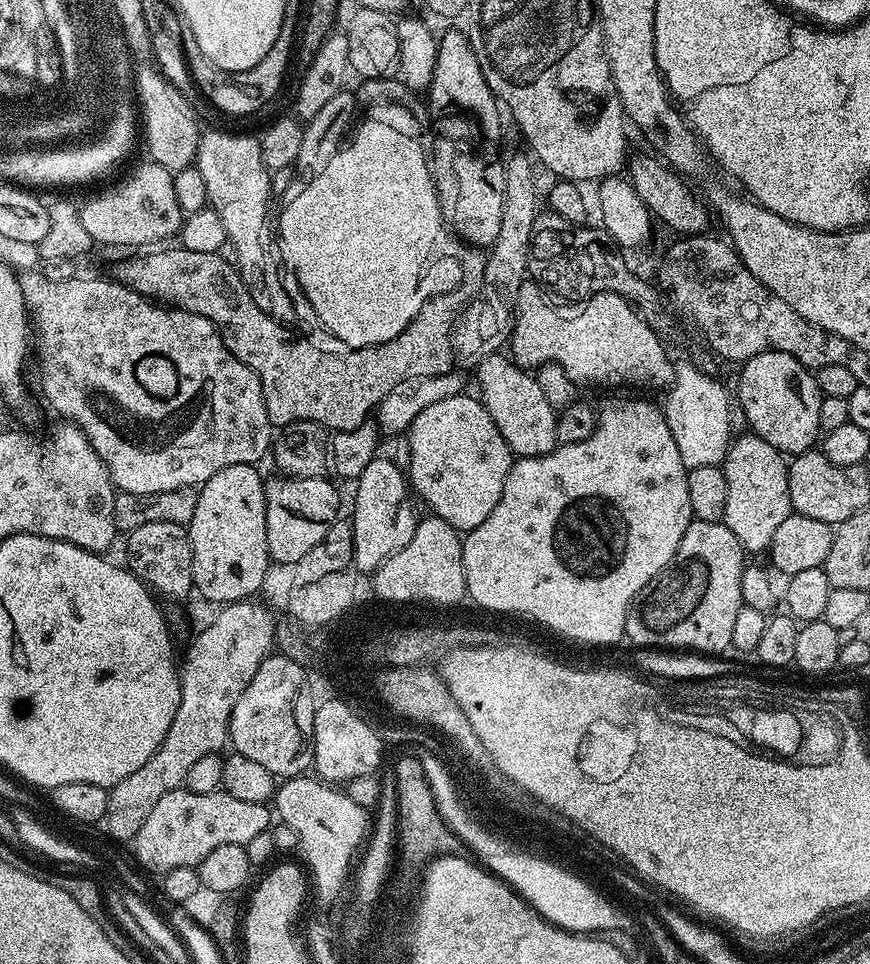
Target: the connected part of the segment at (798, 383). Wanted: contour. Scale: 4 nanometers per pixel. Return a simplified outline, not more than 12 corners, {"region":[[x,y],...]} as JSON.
{"region":[[785,352],[743,361],[747,427],[783,454],[821,435],[815,375]]}

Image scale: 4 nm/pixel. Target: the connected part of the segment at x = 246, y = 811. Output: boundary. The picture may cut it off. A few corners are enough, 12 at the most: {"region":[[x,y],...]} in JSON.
{"region":[[181,786],[150,810],[135,863],[196,868],[269,831],[268,804]]}

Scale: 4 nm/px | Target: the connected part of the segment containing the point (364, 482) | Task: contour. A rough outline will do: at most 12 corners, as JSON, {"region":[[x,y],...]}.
{"region":[[378,454],[354,481],[356,571],[414,538],[410,481]]}

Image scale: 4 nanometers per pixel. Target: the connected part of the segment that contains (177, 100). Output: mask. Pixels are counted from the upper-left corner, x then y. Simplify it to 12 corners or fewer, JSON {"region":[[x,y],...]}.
{"region":[[158,70],[135,73],[147,159],[195,165],[202,124]]}

